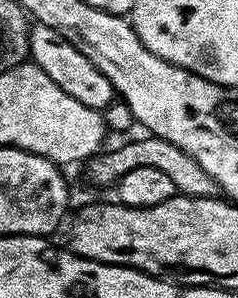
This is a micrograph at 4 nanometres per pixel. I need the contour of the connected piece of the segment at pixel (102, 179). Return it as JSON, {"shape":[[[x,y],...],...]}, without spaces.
{"shape":[[[140,136],[144,137],[138,138],[137,141],[128,141],[125,145],[118,146],[117,149],[110,150],[109,148],[107,151],[101,151],[96,156],[88,158],[86,162],[87,180],[97,187],[103,187],[103,185],[112,187],[119,182],[122,175],[126,175],[126,171],[134,171],[134,167],[155,167],[157,171],[166,171],[166,175],[170,175],[177,194],[186,197],[221,196],[218,183],[214,183],[214,179],[210,179],[210,175],[206,175],[206,171],[198,167],[195,159],[190,159],[190,155],[182,151],[182,147],[174,143],[166,143],[166,139],[161,137]]]}

